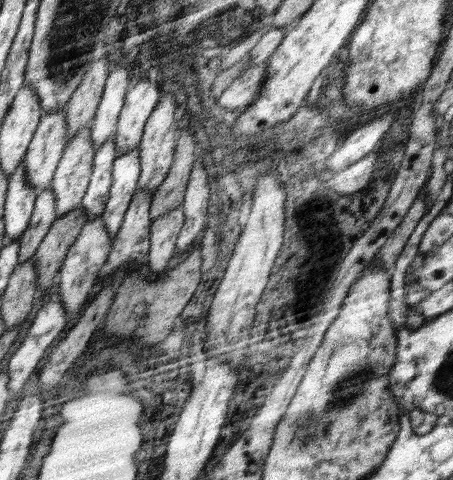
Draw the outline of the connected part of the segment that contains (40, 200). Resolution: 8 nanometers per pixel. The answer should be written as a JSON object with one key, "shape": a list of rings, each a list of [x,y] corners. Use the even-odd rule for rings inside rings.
{"shape":[[[49,184],[49,187],[43,193],[37,195],[34,202],[31,225],[27,233],[20,240],[22,242],[20,264],[32,260],[37,247],[41,244],[47,232],[51,229],[53,222],[57,219],[55,207],[55,195],[53,195],[52,184]]]}

